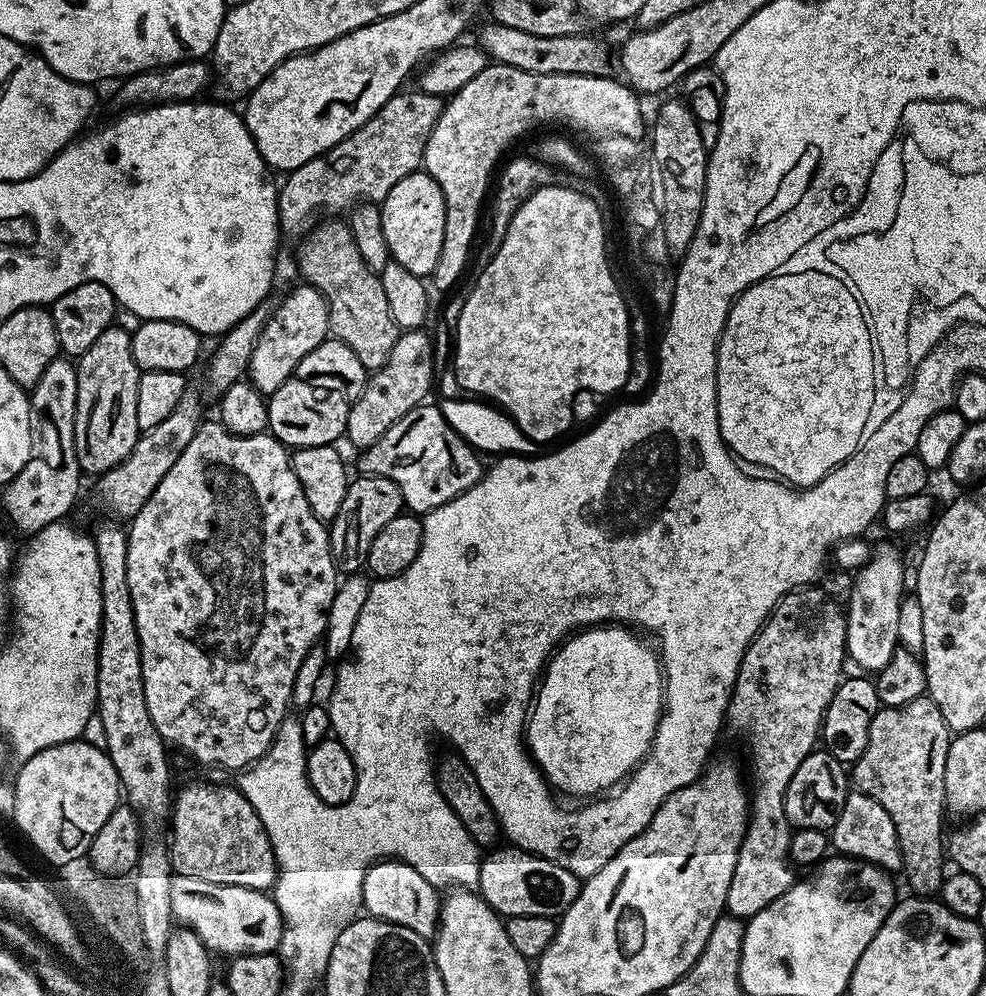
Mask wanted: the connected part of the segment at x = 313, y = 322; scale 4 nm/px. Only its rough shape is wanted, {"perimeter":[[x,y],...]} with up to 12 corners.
{"perimeter":[[301,283],[266,322],[247,379],[271,394],[329,335],[328,303]]}

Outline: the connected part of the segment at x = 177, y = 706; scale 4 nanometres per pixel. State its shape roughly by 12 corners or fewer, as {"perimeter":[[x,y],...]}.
{"perimeter":[[205,419],[127,525],[146,710],[243,770],[338,569],[267,431]]}

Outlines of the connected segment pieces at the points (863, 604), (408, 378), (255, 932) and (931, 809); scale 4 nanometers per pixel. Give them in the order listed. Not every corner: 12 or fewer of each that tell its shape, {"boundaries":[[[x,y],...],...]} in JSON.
{"boundaries":[[[877,547],[846,599],[846,656],[868,674],[896,653],[904,560]],[[401,331],[346,418],[346,440],[374,446],[429,399],[432,340]],[[173,875],[172,915],[209,953],[275,953],[267,891]],[[881,707],[850,768],[920,898],[946,875],[942,710]]]}

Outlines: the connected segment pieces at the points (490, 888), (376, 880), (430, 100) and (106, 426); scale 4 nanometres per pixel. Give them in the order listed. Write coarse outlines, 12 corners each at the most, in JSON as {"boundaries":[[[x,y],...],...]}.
{"boundaries":[[[512,846],[480,861],[478,892],[504,918],[553,918],[581,877]],[[369,866],[362,908],[425,938],[440,926],[441,893],[414,866]],[[397,92],[287,173],[281,237],[383,202],[423,165],[445,101]],[[106,329],[75,361],[74,442],[99,478],[134,450],[132,334]]]}

